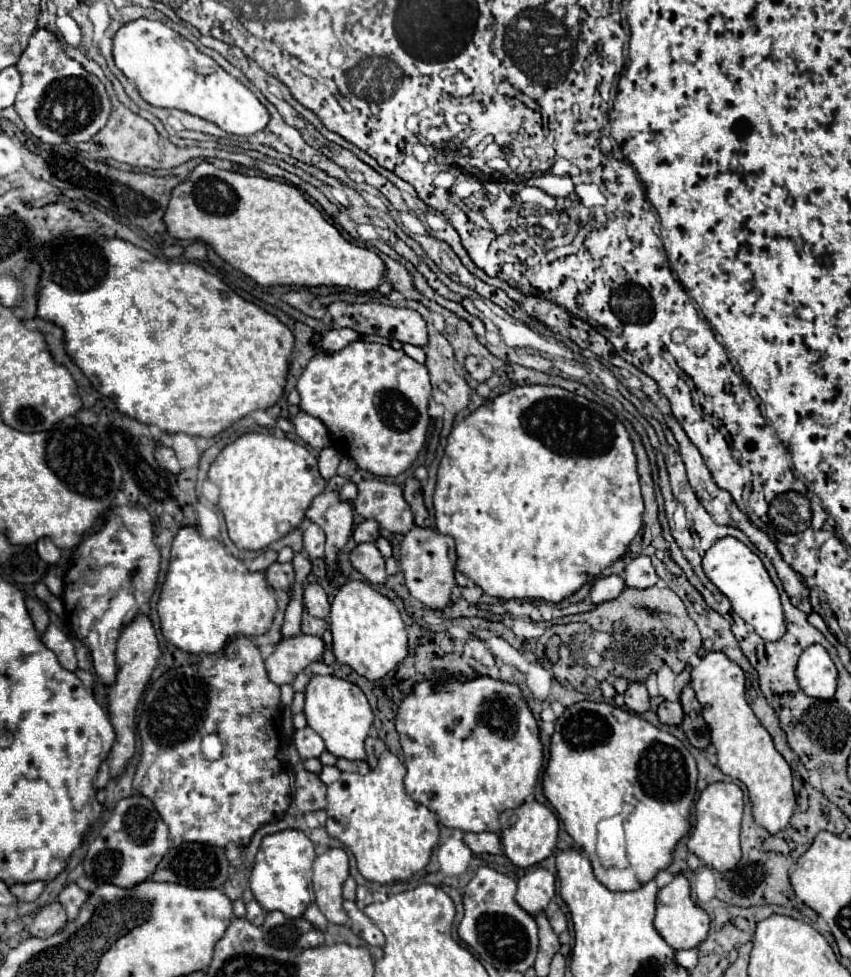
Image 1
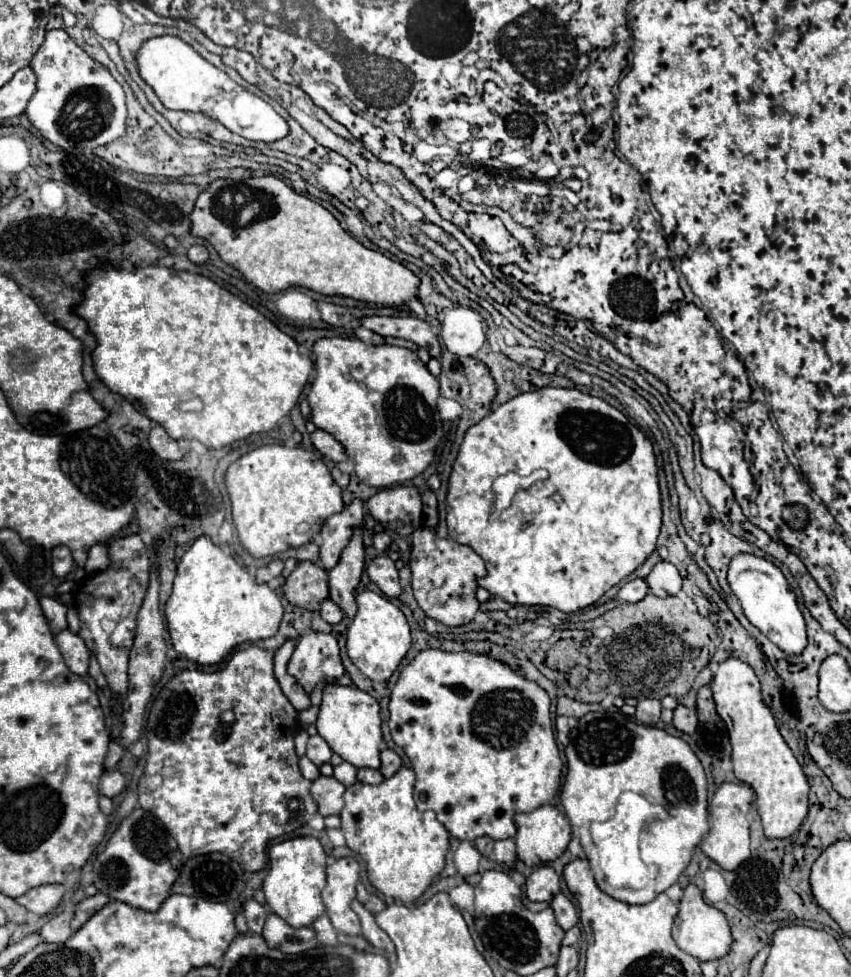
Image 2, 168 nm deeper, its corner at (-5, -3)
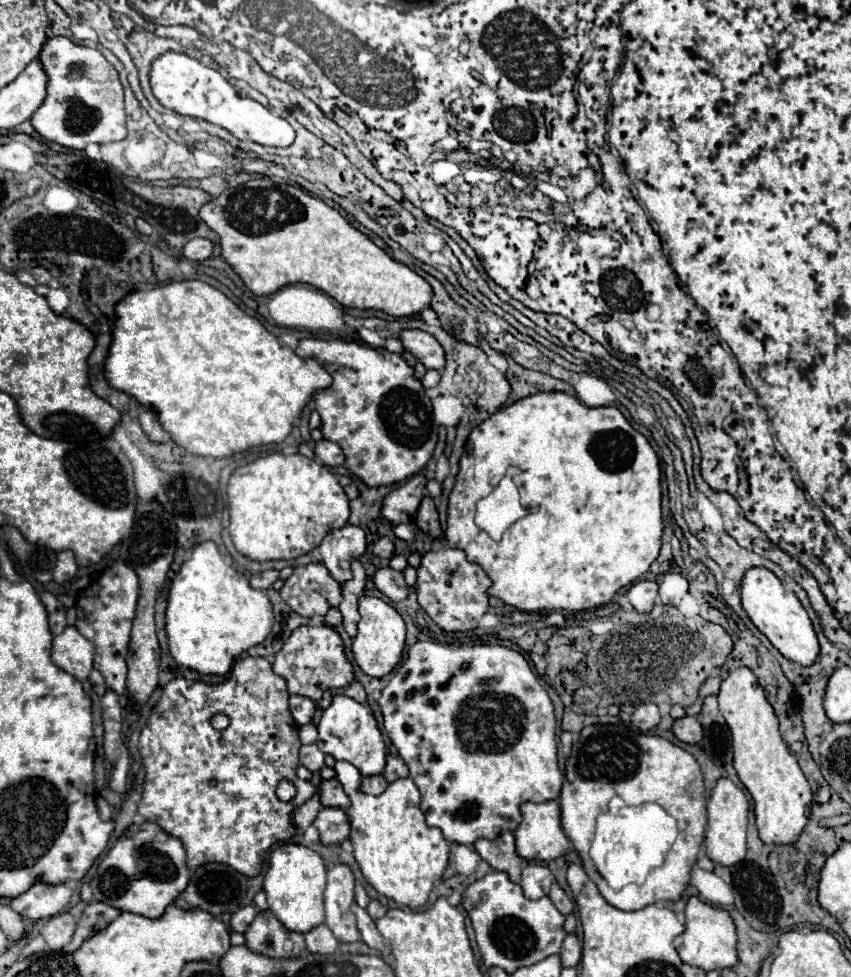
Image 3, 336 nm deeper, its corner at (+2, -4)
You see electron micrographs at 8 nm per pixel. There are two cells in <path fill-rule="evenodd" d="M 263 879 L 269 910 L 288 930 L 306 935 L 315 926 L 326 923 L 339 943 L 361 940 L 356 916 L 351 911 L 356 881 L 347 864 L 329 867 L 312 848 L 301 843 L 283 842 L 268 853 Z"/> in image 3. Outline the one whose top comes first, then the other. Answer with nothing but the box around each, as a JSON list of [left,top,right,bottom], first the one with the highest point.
[[263,842,326,934],[323,864,361,943]]

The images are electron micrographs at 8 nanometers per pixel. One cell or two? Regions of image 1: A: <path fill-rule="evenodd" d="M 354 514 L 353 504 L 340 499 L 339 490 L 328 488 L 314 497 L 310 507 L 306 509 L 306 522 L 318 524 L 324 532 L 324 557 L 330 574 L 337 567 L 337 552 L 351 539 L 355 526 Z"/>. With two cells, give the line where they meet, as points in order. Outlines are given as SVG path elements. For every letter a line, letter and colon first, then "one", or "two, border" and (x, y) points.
A: one

